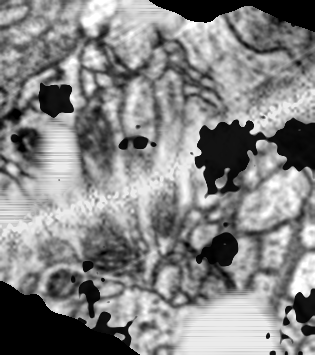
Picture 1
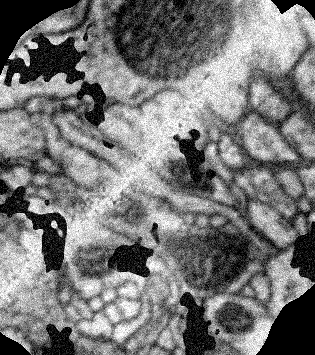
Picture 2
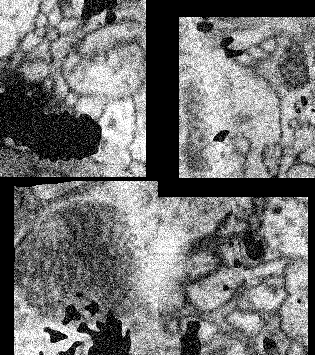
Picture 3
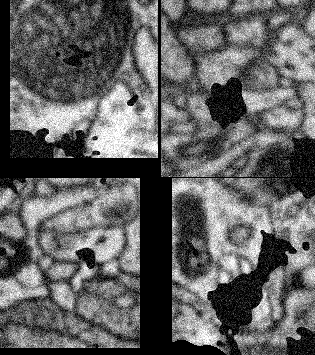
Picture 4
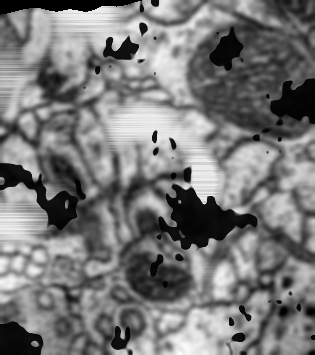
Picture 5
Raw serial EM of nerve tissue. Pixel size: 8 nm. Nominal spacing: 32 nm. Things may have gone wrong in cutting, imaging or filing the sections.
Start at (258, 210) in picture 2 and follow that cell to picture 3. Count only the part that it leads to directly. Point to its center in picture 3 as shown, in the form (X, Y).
(261, 299)

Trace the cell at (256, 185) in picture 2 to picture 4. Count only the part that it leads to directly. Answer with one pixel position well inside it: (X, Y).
(257, 102)

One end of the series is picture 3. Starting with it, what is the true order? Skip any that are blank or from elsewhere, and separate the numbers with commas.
3, 4, 5, 1, 2

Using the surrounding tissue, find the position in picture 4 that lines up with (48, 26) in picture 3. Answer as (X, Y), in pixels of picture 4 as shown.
(31, 182)

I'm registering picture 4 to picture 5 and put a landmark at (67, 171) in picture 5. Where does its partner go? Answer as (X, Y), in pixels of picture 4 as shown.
(115, 208)

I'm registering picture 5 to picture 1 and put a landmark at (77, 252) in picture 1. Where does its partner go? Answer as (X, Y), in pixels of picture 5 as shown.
(125, 289)

